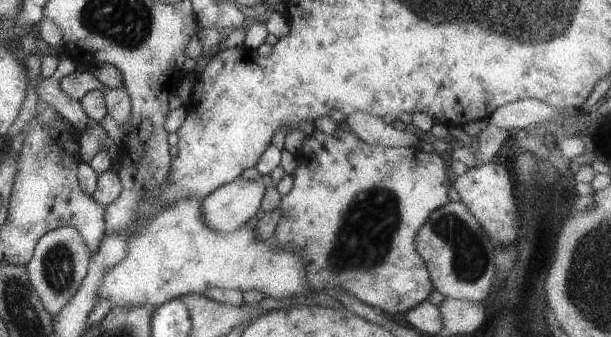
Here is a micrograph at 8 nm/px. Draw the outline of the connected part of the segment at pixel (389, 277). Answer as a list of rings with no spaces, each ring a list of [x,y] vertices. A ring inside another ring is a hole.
[[[337,127],[330,133],[325,135],[320,131],[312,128],[312,133],[304,137],[300,149],[293,153],[293,157],[297,162],[296,169],[292,176],[292,189],[288,193],[281,195],[280,204],[277,206],[280,211],[280,219],[276,225],[276,230],[272,233],[271,241],[272,245],[276,249],[298,249],[306,261],[304,261],[304,272],[306,273],[306,283],[308,287],[315,292],[320,289],[342,289],[346,293],[350,293],[352,297],[359,299],[362,303],[379,307],[386,313],[404,313],[410,311],[412,307],[416,307],[420,303],[424,303],[430,293],[432,293],[432,283],[430,283],[430,277],[424,261],[420,258],[420,255],[416,252],[414,246],[414,237],[418,233],[418,229],[422,227],[422,223],[428,219],[429,213],[432,213],[434,209],[445,205],[448,202],[447,192],[451,186],[450,181],[446,175],[446,165],[442,158],[440,158],[436,152],[424,153],[420,148],[415,147],[378,147],[378,145],[368,145],[362,140],[356,137],[356,134],[352,131],[342,131],[340,127]],[[320,243],[330,243],[330,254],[328,257],[328,251],[326,247],[322,247]]]

